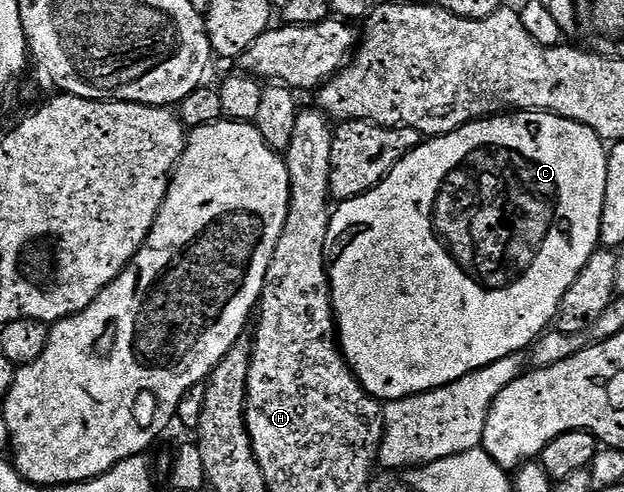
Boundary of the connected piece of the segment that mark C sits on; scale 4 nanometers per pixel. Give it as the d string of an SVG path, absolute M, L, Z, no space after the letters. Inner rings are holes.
M554 112L499 114L493 118L473 120L471 124L443 136L423 139L375 188L363 196L343 200L333 209L326 246L336 335L346 363L375 400L402 400L406 396L419 396L421 392L443 388L445 384L464 378L470 372L479 372L505 356L525 353L551 327L564 294L600 244L607 155L608 148L601 136L588 126Z

